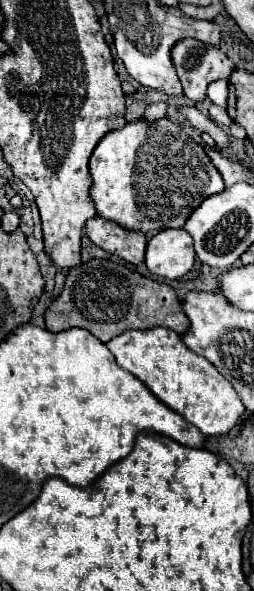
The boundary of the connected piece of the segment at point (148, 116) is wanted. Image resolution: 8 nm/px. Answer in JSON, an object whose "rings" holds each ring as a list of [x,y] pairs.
{"rings":[[[160,101],[160,103],[152,103],[152,105],[146,107],[146,111],[144,111],[144,121],[152,123],[152,121],[162,119],[162,117],[166,115],[166,109],[168,109],[168,103],[164,103],[164,101]]]}

